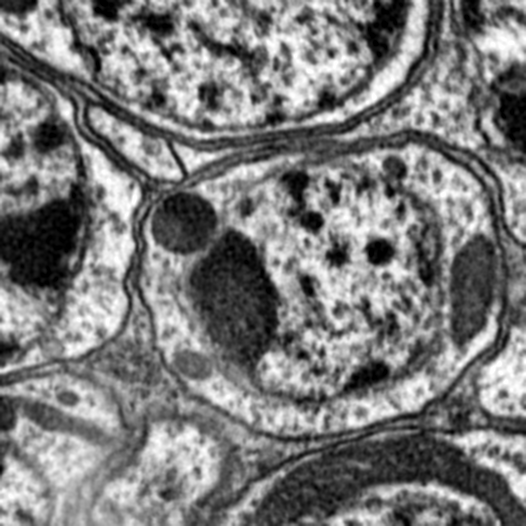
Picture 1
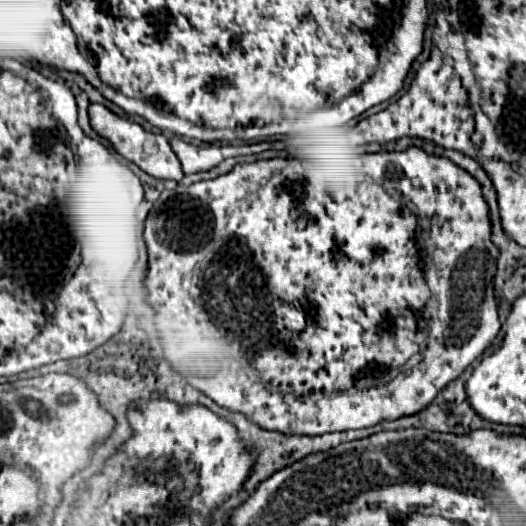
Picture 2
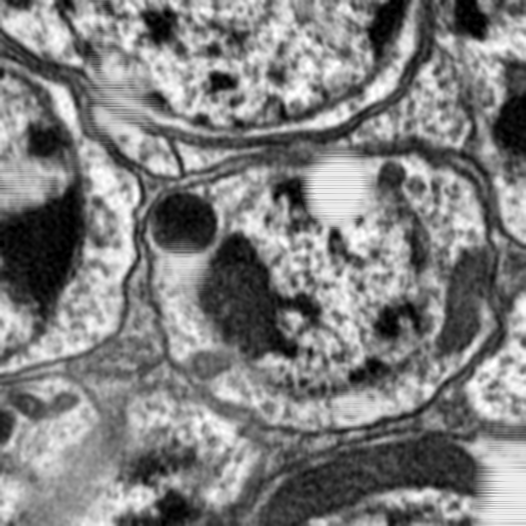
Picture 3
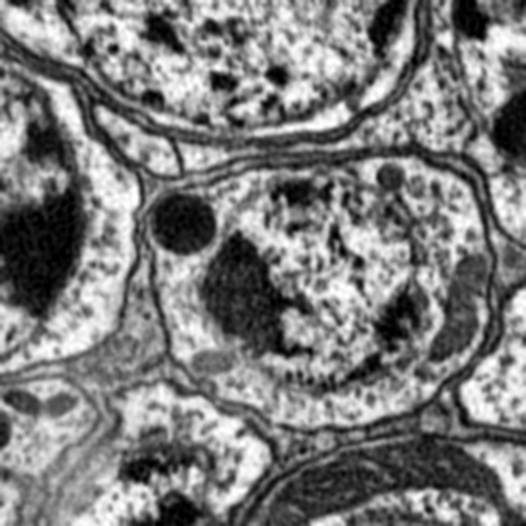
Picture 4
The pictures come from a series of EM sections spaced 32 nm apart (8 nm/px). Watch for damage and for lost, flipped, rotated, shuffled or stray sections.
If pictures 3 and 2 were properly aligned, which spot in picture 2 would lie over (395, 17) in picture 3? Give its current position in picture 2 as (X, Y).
(395, 17)

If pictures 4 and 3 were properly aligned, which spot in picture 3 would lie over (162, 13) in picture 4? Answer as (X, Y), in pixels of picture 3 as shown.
(162, 13)

